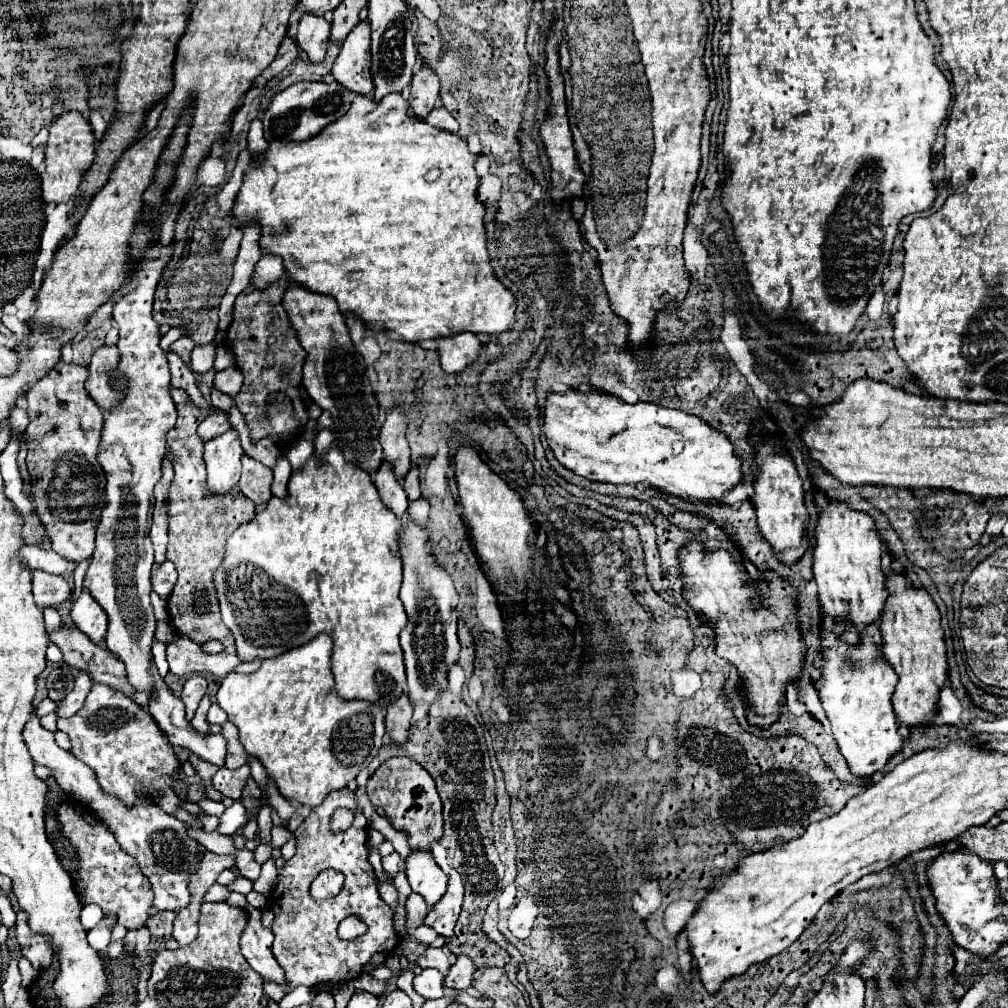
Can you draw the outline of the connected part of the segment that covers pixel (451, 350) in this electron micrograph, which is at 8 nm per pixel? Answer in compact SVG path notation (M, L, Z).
M472 332L456 334L454 338L440 338L438 352L444 372L462 372L480 356L484 344Z

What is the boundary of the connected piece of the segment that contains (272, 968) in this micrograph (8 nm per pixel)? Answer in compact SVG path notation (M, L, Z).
M246 906L248 912L248 926L242 934L240 946L242 946L242 954L246 956L248 964L264 978L270 980L274 984L278 984L284 992L288 992L288 982L284 976L284 970L280 968L280 964L276 962L276 958L272 956L272 930L264 928L260 924L260 910Z

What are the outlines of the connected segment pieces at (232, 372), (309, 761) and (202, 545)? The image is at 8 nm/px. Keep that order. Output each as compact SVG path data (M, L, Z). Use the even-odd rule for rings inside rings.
M226 368L222 372L216 372L214 378L214 388L218 388L224 394L232 394L236 396L242 388L242 374L238 368Z
M318 636L312 644L296 648L292 652L280 654L278 658L264 660L260 670L252 674L230 672L216 694L220 708L228 714L228 720L238 728L240 744L246 754L260 760L268 776L274 780L280 794L302 806L318 806L324 796L332 790L344 788L350 780L358 776L366 760L374 758L382 746L384 736L384 714L376 704L366 704L360 700L340 700L334 692L334 676L330 670L332 638Z
M192 402L178 406L176 426L166 436L166 446L174 452L174 480L170 484L168 498L168 550L166 558L174 562L178 570L178 580L168 598L168 618L170 626L178 636L186 636L198 644L216 638L226 650L234 650L234 636L220 618L220 602L214 586L214 572L224 560L226 542L236 532L238 526L254 520L256 504L248 500L242 492L228 492L224 496L212 496L204 488L206 472L202 460L202 440L196 434L198 424L208 416Z

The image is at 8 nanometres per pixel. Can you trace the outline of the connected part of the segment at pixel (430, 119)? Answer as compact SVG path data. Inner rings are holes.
M442 106L442 108L434 108L428 116L426 116L426 122L440 128L440 130L448 130L448 132L458 132L458 122L456 118Z

